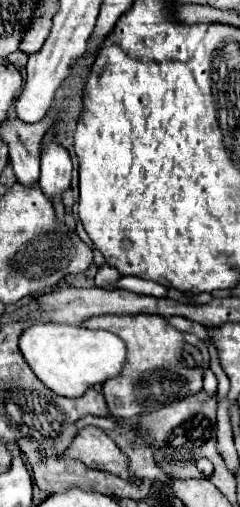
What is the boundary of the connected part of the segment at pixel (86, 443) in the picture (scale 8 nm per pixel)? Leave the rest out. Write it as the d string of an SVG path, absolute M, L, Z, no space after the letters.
M88 426L84 428L66 450L68 458L82 460L88 468L100 468L112 472L122 478L130 478L128 458L120 452L120 448L106 436L104 430Z

